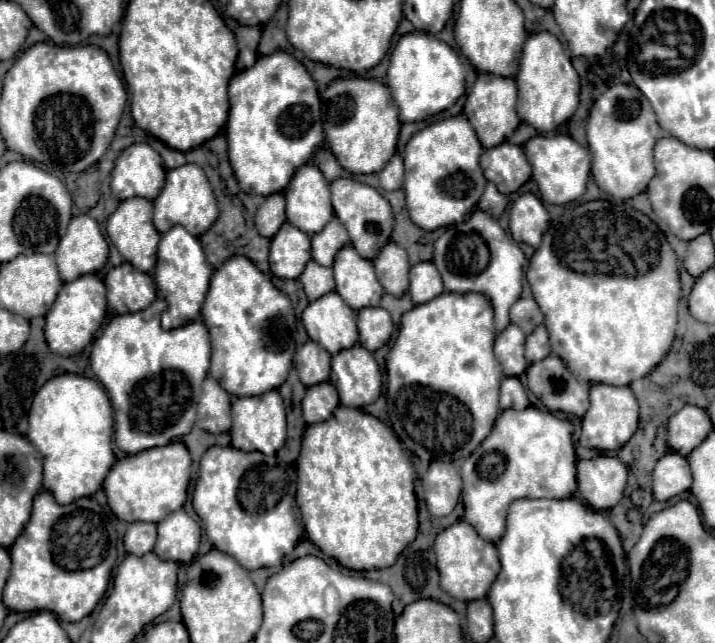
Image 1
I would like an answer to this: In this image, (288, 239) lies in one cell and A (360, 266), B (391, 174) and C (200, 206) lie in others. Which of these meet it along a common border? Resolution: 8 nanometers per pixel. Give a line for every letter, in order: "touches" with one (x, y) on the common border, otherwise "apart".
A: apart
B: apart
C: apart

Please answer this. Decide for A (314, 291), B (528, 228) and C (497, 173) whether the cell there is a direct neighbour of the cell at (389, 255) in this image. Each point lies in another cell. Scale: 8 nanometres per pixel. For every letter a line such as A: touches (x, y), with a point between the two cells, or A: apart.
A: apart
B: apart
C: apart

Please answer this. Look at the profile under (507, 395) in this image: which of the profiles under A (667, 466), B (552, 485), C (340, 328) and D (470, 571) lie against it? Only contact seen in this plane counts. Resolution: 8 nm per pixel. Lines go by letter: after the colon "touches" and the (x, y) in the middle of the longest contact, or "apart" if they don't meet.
A: apart
B: touches (514, 409)
C: apart
D: apart

